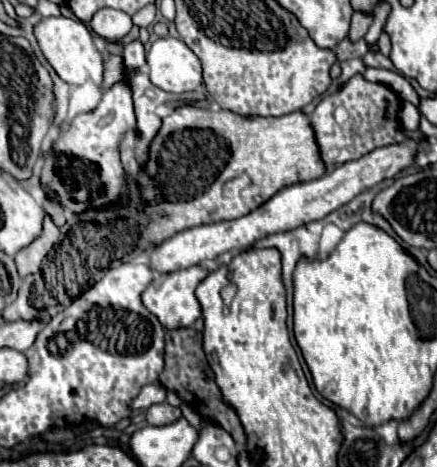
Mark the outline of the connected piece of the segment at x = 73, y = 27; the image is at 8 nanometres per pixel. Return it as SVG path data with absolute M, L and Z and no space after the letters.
M64 16L42 18L34 32L36 32L38 44L40 44L46 60L50 62L50 66L56 70L56 74L64 82L68 82L70 86L82 86L88 80L92 80L98 86L102 84L102 74L104 74L102 54L96 50L94 38L92 38L90 30L86 28L86 24L82 24L80 20L64 18Z

